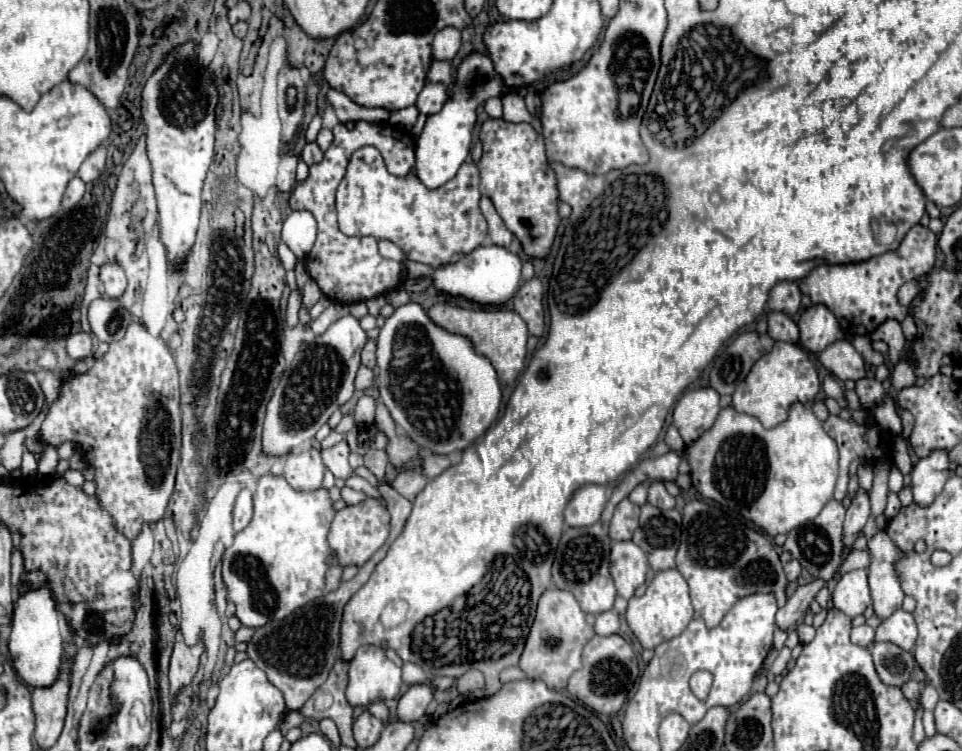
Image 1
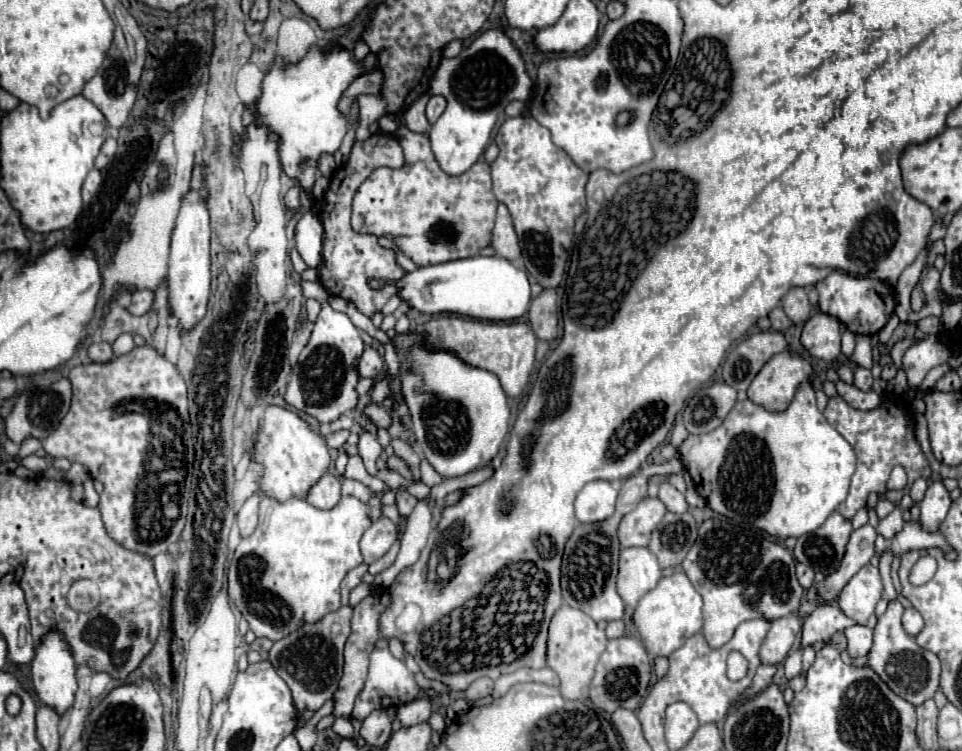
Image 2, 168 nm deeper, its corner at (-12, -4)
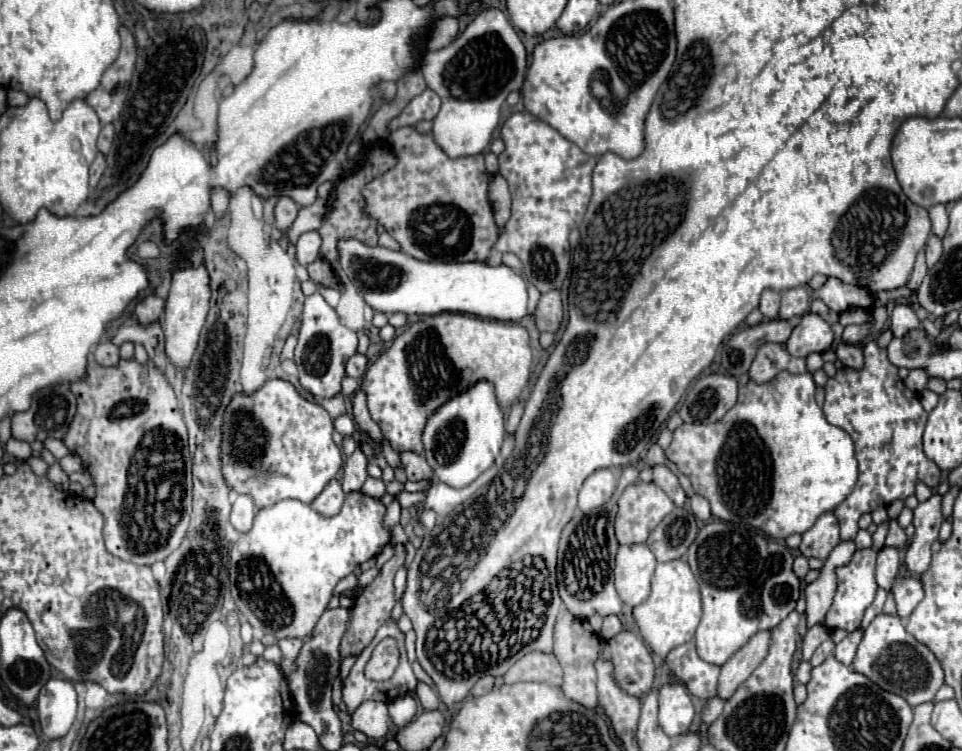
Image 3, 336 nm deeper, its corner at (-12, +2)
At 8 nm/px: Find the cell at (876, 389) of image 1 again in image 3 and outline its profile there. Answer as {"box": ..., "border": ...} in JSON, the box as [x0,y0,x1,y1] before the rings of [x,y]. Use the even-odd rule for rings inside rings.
{"box":[837,344,865,370],"border":[[[839,344],[837,346],[837,358],[851,370],[861,370],[865,366],[863,352],[851,344]]]}

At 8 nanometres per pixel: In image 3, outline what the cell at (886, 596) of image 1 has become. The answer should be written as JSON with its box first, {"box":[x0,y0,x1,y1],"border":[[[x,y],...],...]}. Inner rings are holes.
{"box":[853,614,943,706],"border":[[[879,614],[865,628],[865,636],[857,648],[853,668],[879,684],[883,690],[903,696],[911,706],[931,702],[937,690],[943,686],[941,662],[935,658],[935,654],[931,654],[931,650],[927,650],[927,646],[917,642],[903,628],[901,618],[895,614]]]}

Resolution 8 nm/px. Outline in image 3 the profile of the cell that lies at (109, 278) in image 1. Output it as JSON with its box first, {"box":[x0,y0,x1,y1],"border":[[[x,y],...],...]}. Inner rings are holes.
{"box":[135,294,165,324],"border":[[[151,294],[151,296],[145,296],[145,298],[135,306],[135,314],[137,314],[137,318],[139,318],[141,324],[149,324],[149,322],[159,320],[163,308],[165,308],[163,298],[159,298],[157,294]]]}

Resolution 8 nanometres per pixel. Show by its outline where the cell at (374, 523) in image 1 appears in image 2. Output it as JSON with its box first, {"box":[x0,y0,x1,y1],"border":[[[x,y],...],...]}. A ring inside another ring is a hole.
{"box":[361,516,397,564],"border":[[[381,516],[379,520],[375,520],[361,538],[361,552],[365,564],[373,564],[377,558],[381,558],[393,546],[395,538],[397,538],[397,530],[389,518]]]}

